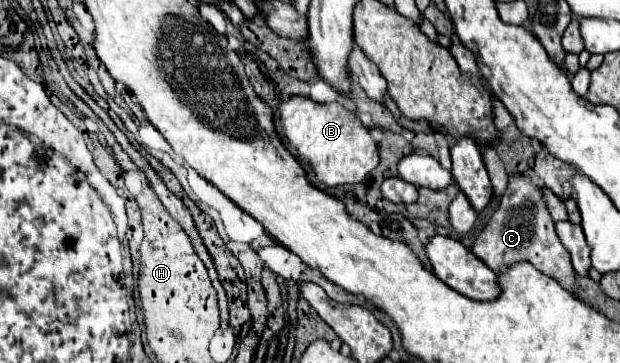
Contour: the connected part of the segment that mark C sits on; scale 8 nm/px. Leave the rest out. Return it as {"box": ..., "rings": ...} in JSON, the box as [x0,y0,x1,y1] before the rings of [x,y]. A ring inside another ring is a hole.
{"box":[473,175,577,293],"rings":[[[511,175],[509,177],[509,185],[507,185],[507,191],[503,193],[501,205],[493,213],[487,227],[475,239],[473,253],[495,273],[507,269],[507,265],[511,265],[511,263],[529,261],[539,271],[555,277],[571,293],[575,293],[575,289],[577,289],[569,253],[565,251],[565,247],[561,245],[561,241],[555,233],[555,223],[543,203],[541,187],[535,185],[525,175]]]}

